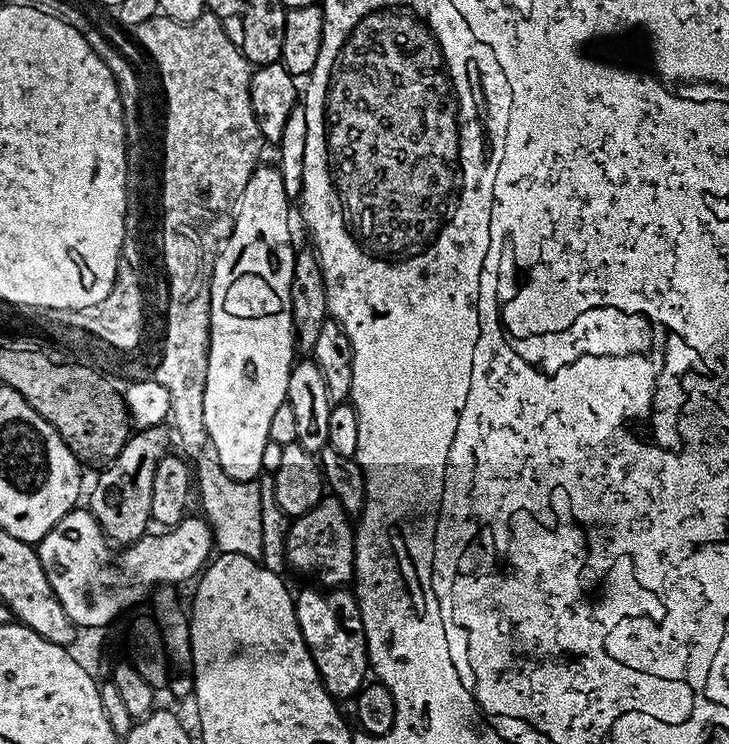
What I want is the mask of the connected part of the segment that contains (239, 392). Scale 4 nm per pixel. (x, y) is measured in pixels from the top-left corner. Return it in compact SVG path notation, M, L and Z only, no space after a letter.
M257 167L256 173L246 182L246 190L242 190L240 201L234 209L232 232L228 240L216 255L214 270L212 271L212 289L210 290L210 350L208 351L208 365L206 366L206 390L202 394L202 418L206 422L206 434L208 444L213 448L214 459L230 478L235 480L256 480L265 471L264 451L270 448L268 435L270 434L270 422L274 419L274 413L278 406L282 406L288 399L288 379L292 373L294 363L294 337L291 320L291 280L294 278L294 264L297 249L292 248L292 228L288 225L288 204L290 197L286 194L286 186L282 186L282 174L279 167Z

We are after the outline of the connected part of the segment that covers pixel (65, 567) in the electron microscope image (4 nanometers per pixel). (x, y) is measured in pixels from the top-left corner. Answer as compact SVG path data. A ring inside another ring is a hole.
M77 506L67 512L35 545L42 570L46 570L52 593L62 602L66 618L80 630L103 630L123 613L120 612L123 608L138 603L140 596L147 597L154 586L180 586L183 580L199 577L213 555L214 541L208 521L203 515L195 515L181 520L175 528L161 531L161 536L148 534L143 540L125 547L121 551L124 553L120 556L119 568L112 561L113 545L91 511ZM135 584L137 593L131 592Z

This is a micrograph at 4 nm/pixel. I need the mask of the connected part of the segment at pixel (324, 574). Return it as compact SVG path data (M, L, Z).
M330 494L325 495L306 514L295 517L287 540L287 563L300 572L312 572L317 585L339 588L353 579L356 566L354 524Z

